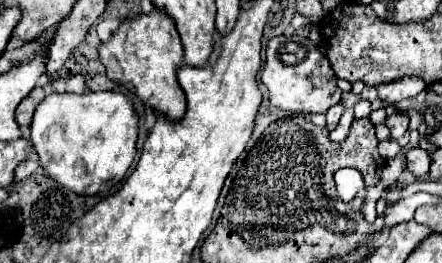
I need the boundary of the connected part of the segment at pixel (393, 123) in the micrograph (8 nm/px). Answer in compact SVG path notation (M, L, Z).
M390 114L390 116L386 118L386 126L390 128L392 138L404 136L406 130L408 130L408 122L410 122L408 114Z

